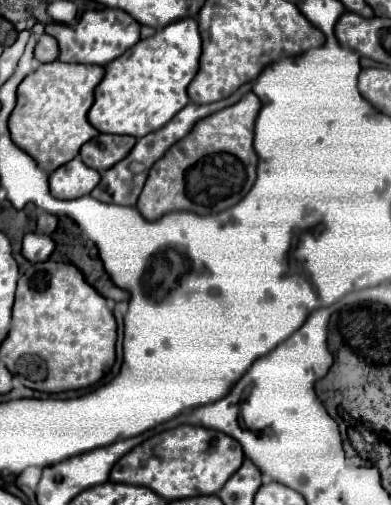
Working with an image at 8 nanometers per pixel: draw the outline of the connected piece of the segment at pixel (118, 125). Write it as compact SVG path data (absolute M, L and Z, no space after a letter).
M181 18L159 28L153 36L139 40L125 54L105 66L105 76L95 88L89 122L107 134L141 138L165 126L187 102L187 86L197 74L201 38L195 18Z

